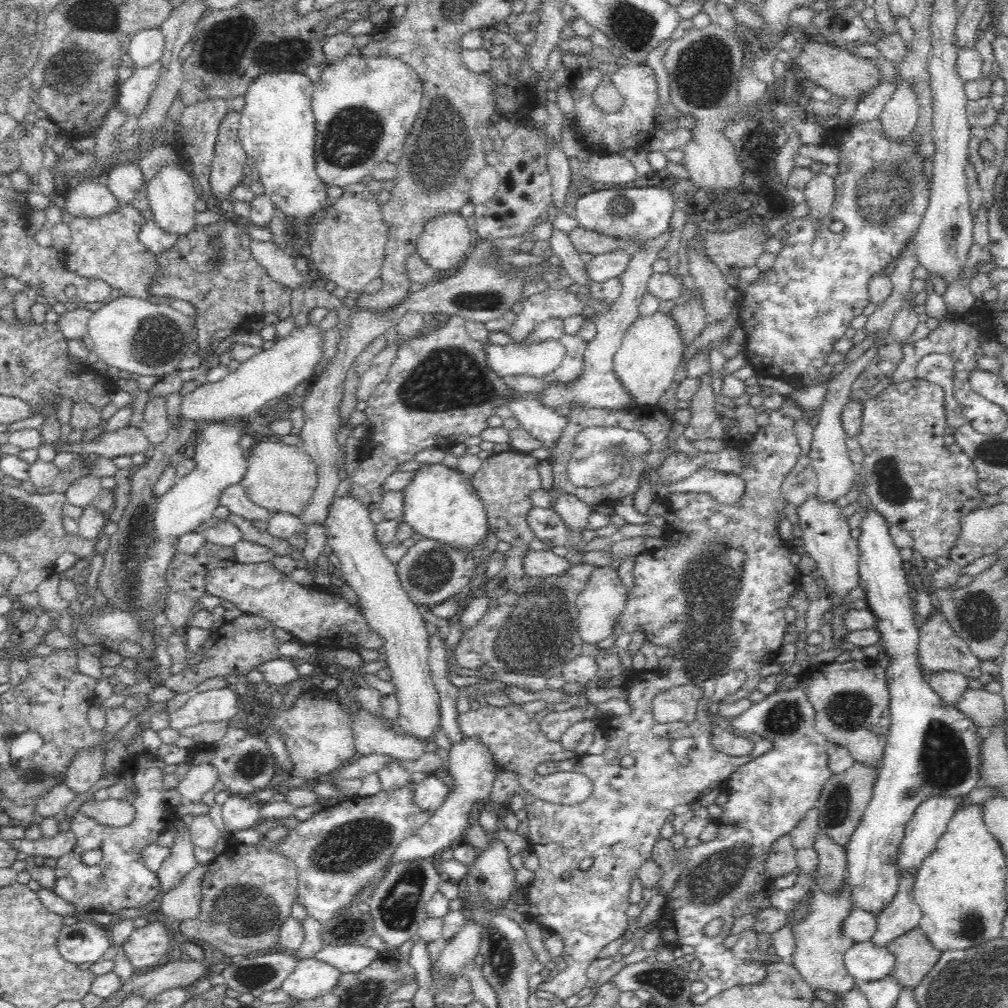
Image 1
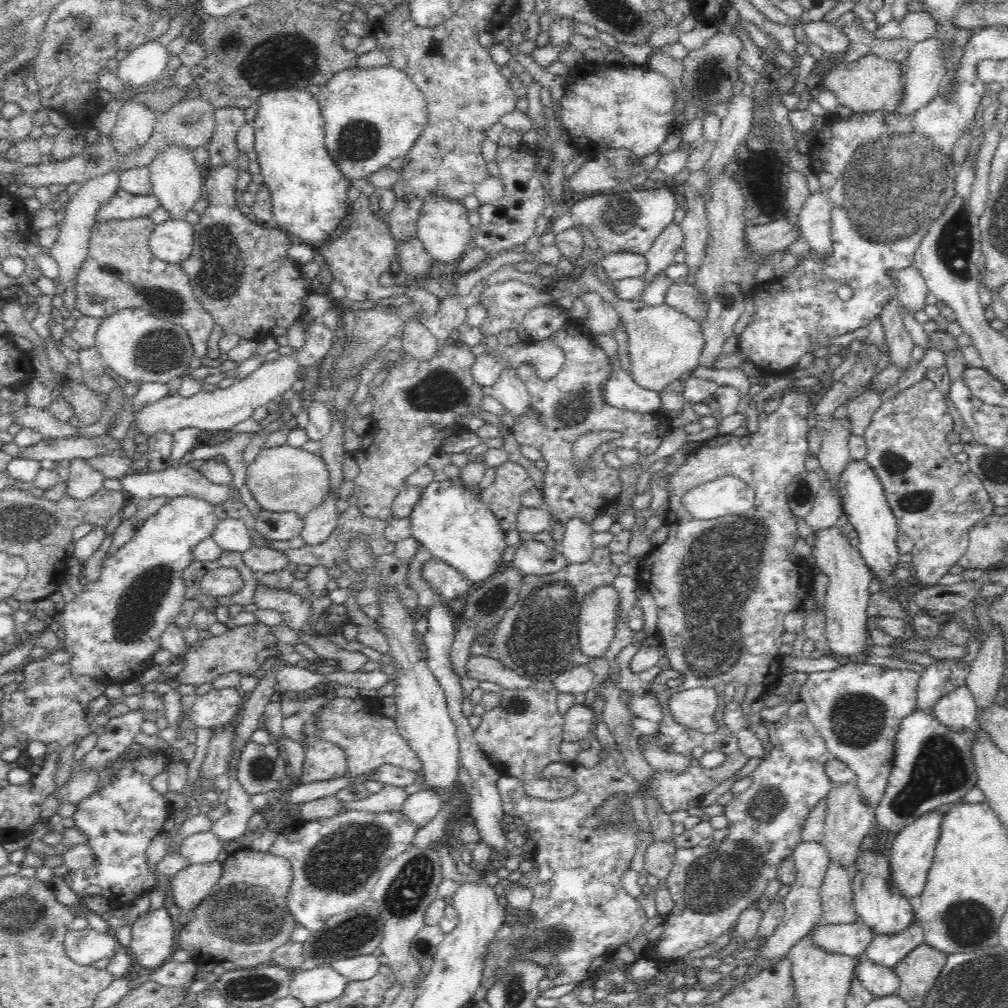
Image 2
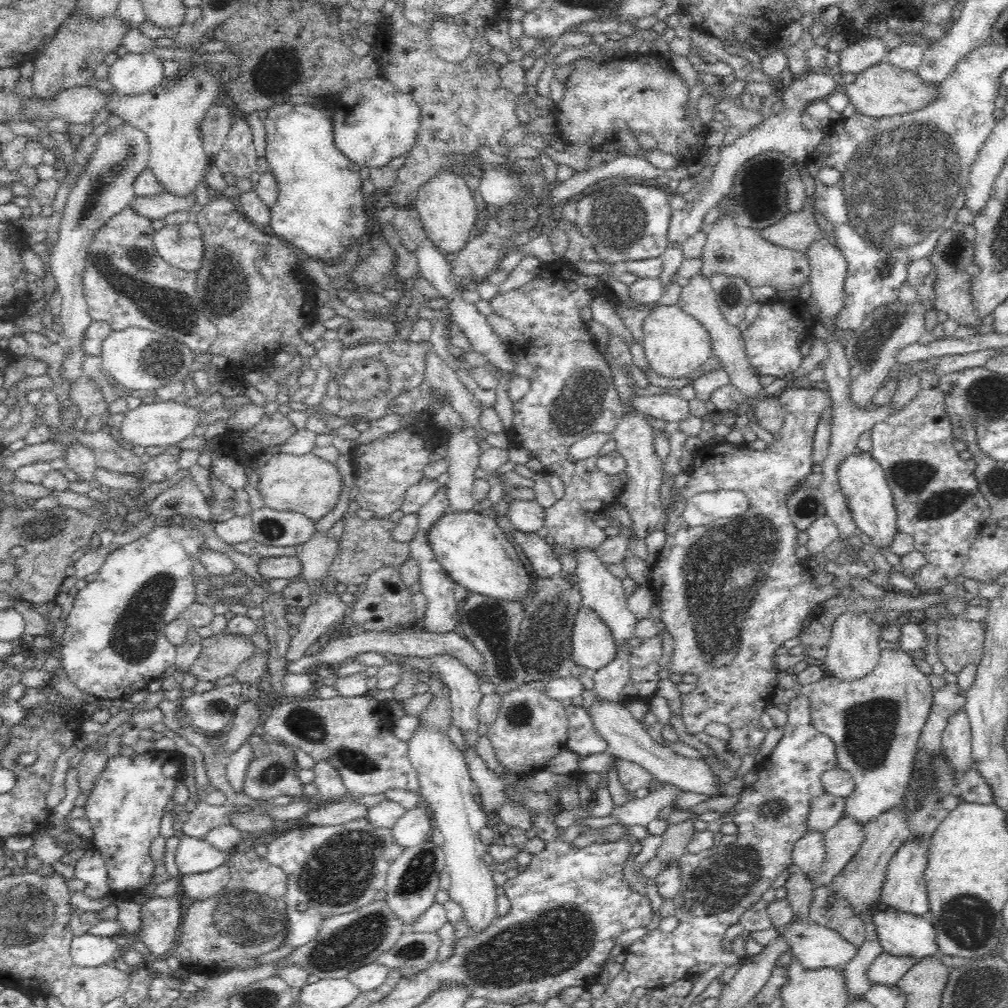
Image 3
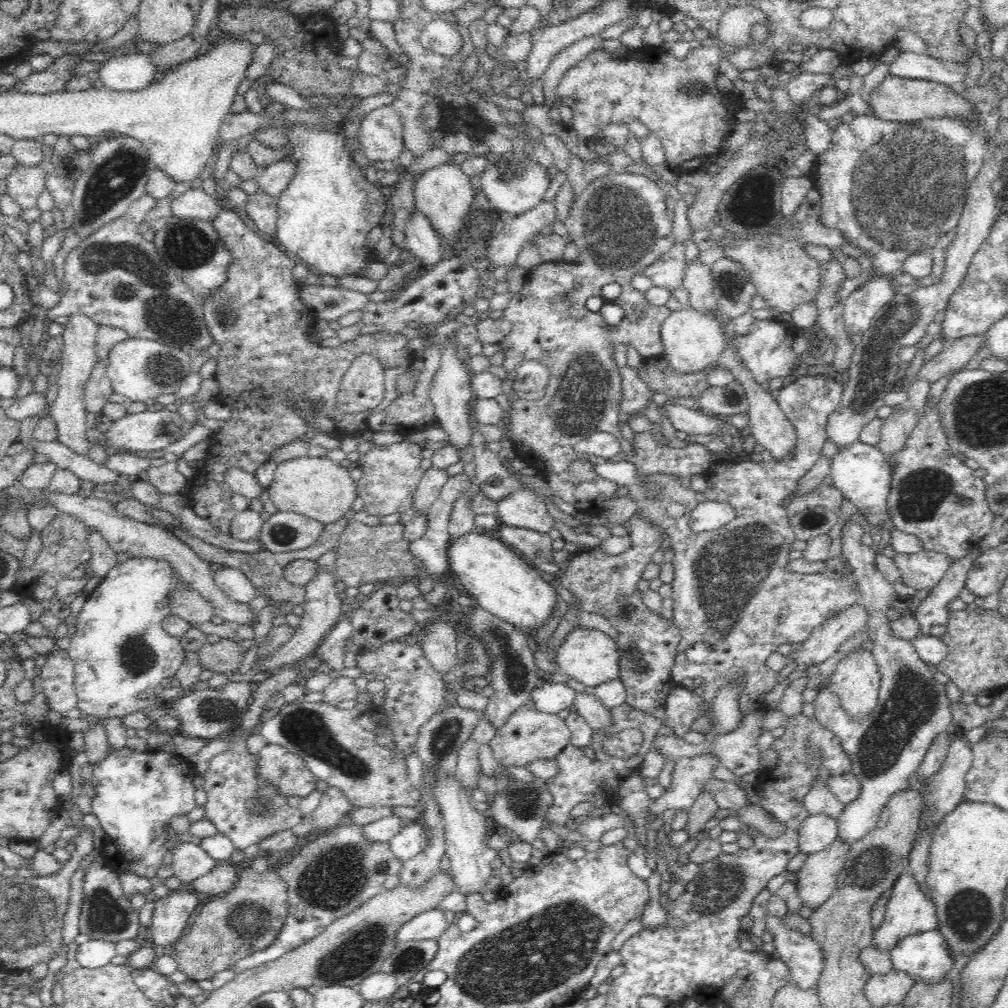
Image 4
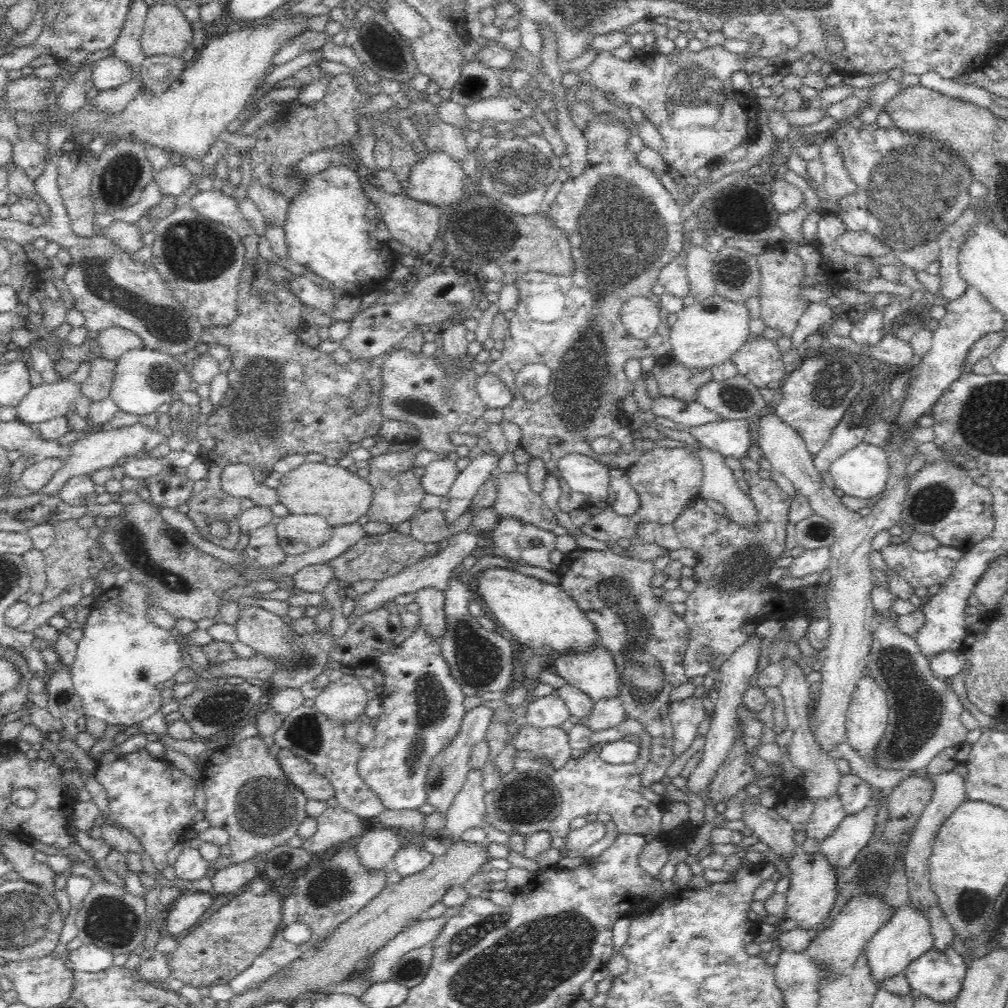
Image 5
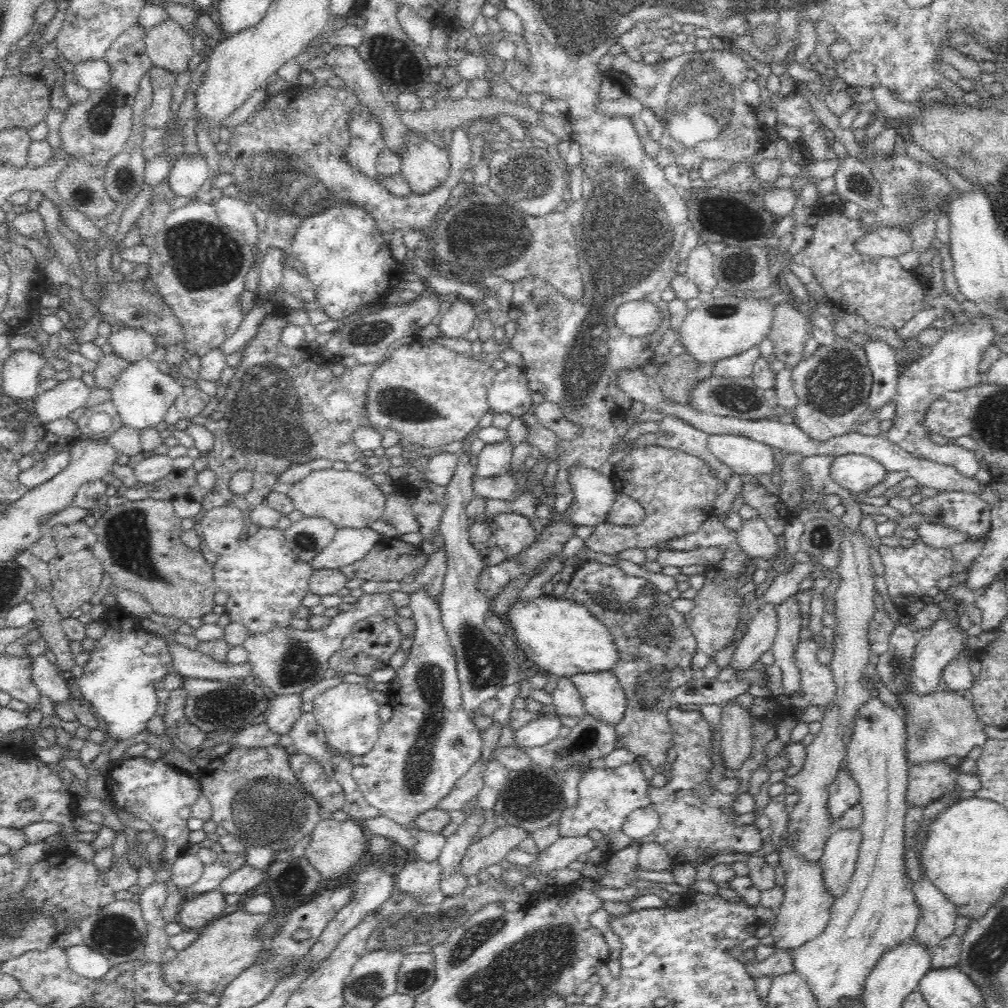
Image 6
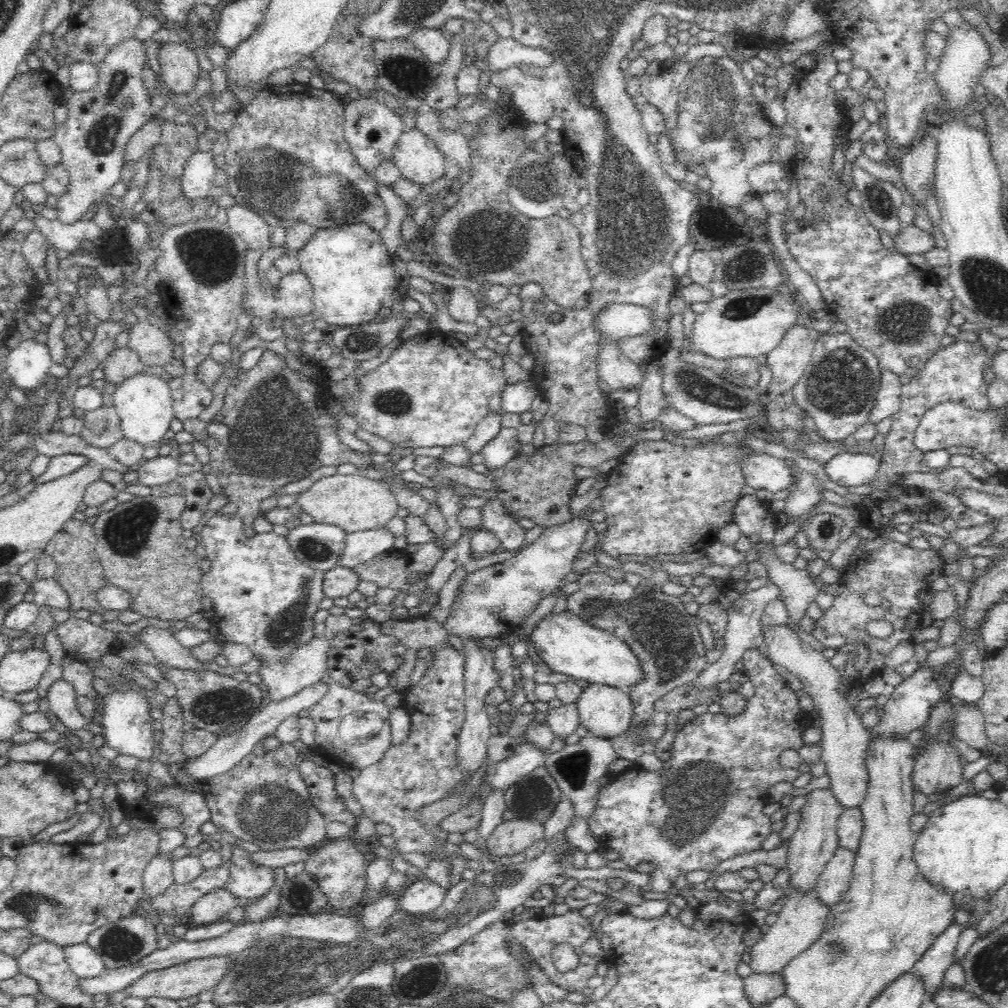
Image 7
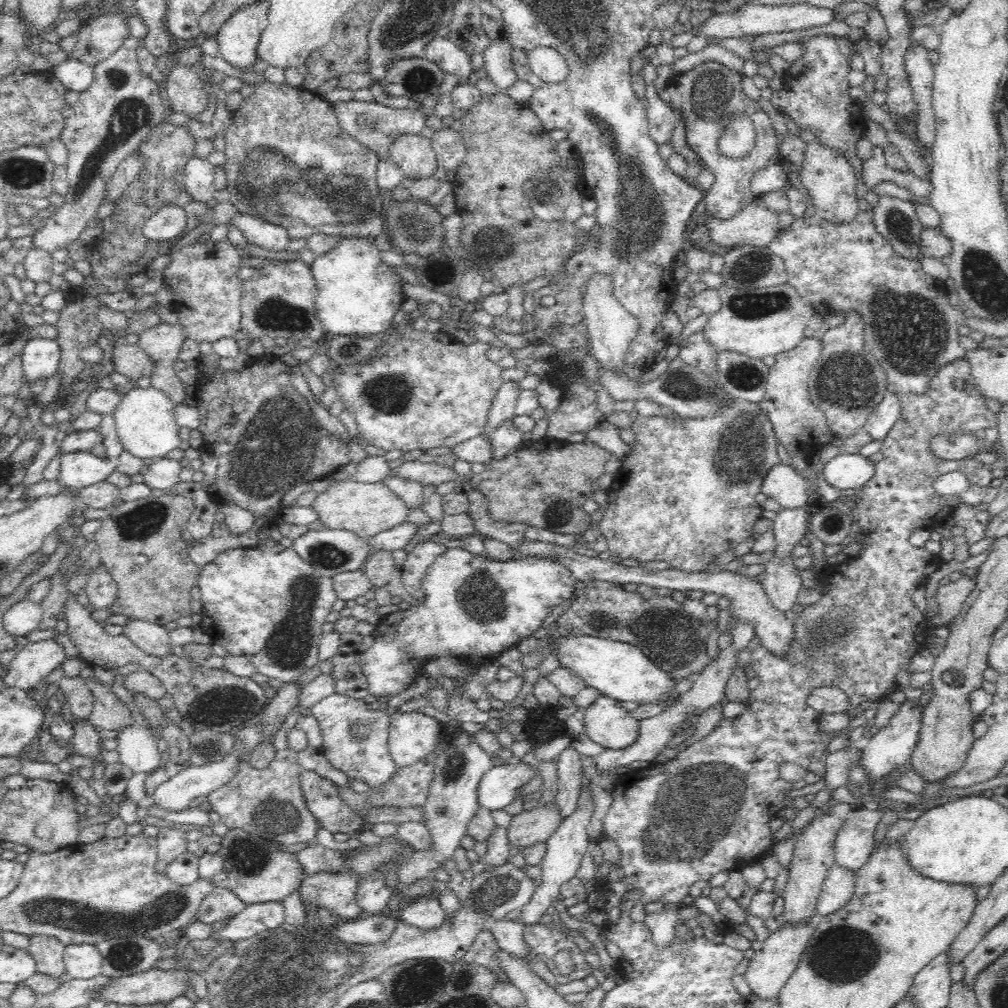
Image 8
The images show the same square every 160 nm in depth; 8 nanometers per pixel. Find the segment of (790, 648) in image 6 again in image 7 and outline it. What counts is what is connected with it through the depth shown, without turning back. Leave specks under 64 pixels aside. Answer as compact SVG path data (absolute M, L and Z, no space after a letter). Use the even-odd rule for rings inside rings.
M758 541L758 544L754 546L756 546L754 550L763 554L763 563L766 564L769 572L769 582L778 586L778 589L782 591L789 614L787 624L793 629L792 624L800 622L804 613L807 612L808 604L814 601L819 590L806 570L780 563L774 557L774 549L768 546L768 542Z

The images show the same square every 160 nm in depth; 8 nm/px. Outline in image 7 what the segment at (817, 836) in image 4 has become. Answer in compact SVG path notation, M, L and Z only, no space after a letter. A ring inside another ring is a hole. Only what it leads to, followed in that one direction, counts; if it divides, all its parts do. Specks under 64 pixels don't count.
M787 624L768 626L763 630L763 637L767 658L774 665L786 669L788 673L802 681L803 690L812 697L814 713L821 715L819 723L823 732L819 742L823 750L821 760L826 764L827 776L832 783L831 792L844 809L860 807L860 804L866 800L868 786L870 786L870 776L865 763L870 737L868 737L868 730L862 725L859 712L852 711L844 696L838 693L840 678L838 670L822 653L802 641L794 629Z

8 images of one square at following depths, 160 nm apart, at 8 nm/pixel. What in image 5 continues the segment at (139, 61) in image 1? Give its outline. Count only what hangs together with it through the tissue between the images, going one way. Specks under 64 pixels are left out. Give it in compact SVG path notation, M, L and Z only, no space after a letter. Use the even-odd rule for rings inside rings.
M108 56L90 64L90 78L98 92L116 88L122 82L130 80L130 76L132 69L118 57Z

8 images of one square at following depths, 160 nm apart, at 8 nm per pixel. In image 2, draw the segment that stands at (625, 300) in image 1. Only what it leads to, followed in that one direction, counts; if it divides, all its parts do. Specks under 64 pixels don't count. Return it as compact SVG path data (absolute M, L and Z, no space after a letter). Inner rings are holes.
M670 222L660 233L650 251L645 254L648 261L643 279L650 283L656 274L660 274L675 263L676 253L683 250L685 243L684 229L680 223ZM624 370L612 371L608 384L604 387L605 401L616 408L622 408L633 413L654 414L664 413L671 416L663 408L660 393L647 390L634 383L631 374Z

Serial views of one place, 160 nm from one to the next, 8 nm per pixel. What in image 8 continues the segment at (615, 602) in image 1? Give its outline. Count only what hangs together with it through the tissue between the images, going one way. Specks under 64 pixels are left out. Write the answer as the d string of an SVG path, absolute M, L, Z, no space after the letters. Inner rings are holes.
M600 695L585 710L585 733L598 746L610 750L622 750L637 743L639 737L639 722L630 717L626 709L618 705L618 701Z

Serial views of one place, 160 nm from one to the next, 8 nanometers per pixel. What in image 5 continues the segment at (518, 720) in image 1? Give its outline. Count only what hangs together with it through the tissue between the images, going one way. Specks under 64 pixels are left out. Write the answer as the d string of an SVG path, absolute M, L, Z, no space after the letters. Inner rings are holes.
M521 724L518 734L511 739L517 751L532 752L539 759L549 758L552 770L561 769L570 758L568 735L560 727L536 729Z

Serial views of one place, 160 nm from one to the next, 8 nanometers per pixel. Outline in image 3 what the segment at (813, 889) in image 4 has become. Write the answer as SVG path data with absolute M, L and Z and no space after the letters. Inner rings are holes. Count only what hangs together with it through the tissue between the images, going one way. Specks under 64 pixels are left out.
M844 815L826 832L825 856L820 867L805 874L814 889L828 887L832 879L850 863L864 839L863 826Z

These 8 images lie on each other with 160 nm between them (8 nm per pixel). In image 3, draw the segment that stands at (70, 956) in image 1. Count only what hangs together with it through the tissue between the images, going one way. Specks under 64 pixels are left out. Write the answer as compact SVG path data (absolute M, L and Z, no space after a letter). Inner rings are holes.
M84 934L76 936L71 943L71 957L79 967L94 968L106 965L118 950L113 938L101 938Z

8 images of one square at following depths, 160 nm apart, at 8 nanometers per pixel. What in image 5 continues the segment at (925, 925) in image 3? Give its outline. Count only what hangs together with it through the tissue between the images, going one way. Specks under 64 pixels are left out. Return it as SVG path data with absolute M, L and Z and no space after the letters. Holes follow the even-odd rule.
M932 947L906 969L905 977L912 987L913 996L926 996L940 1004L954 1005L967 973L968 966L964 961L952 947L946 953Z

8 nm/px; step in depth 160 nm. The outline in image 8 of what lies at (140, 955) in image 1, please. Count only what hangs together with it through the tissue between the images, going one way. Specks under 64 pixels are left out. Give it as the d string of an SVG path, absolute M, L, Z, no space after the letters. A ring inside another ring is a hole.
M226 885L218 886L202 899L195 920L212 925L229 917L236 917L244 912L246 907L247 904L244 904Z

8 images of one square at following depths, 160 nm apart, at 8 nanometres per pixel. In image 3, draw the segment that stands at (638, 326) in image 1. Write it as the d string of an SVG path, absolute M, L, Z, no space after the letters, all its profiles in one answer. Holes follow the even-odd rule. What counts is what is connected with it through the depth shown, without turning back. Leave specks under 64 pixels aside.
M662 306L646 317L644 324L644 352L650 369L657 375L681 379L701 368L713 357L712 338L702 322L676 306Z

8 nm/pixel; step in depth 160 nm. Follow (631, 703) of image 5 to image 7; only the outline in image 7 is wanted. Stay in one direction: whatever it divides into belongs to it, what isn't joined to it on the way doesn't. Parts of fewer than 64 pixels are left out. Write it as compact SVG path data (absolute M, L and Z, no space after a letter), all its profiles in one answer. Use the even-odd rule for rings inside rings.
M600 571L586 573L581 577L578 582L580 589L572 596L567 596L568 613L580 617L594 628L621 638L637 656L645 672L645 681L626 690L631 696L634 709L631 729L626 734L609 740L618 758L630 764L635 763L640 755L650 753L653 749L648 745L632 743L632 730L655 718L652 704L656 700L679 686L690 685L702 674L703 668L708 666L707 649L698 631L698 618L686 611L685 604L679 597L655 594L643 584L632 588L627 582L617 582Z

